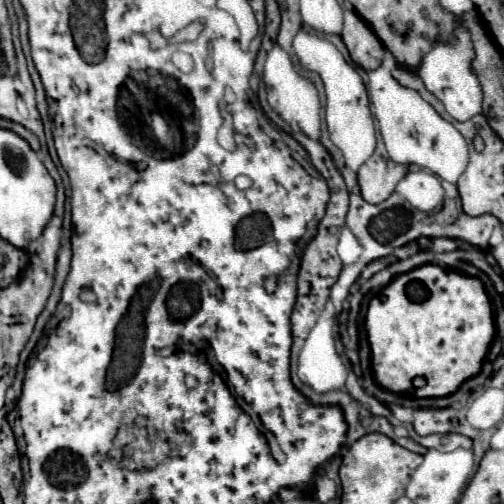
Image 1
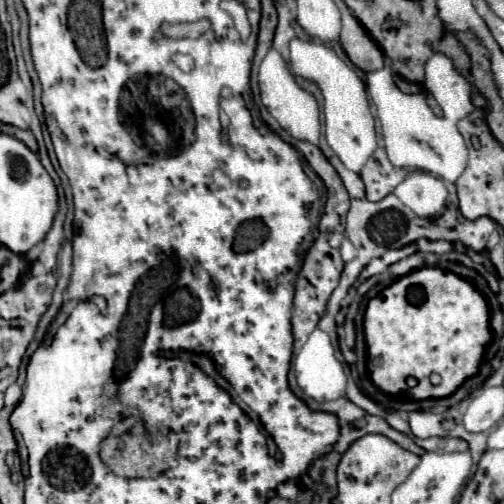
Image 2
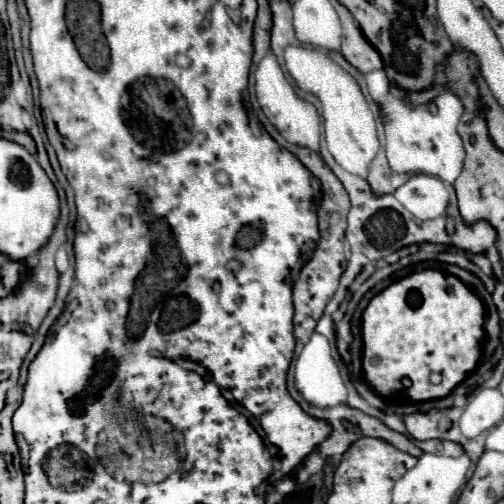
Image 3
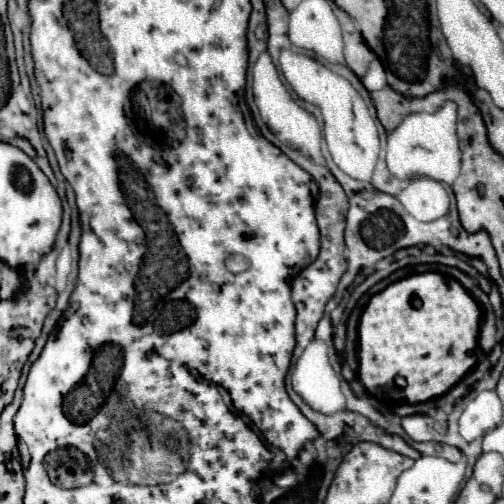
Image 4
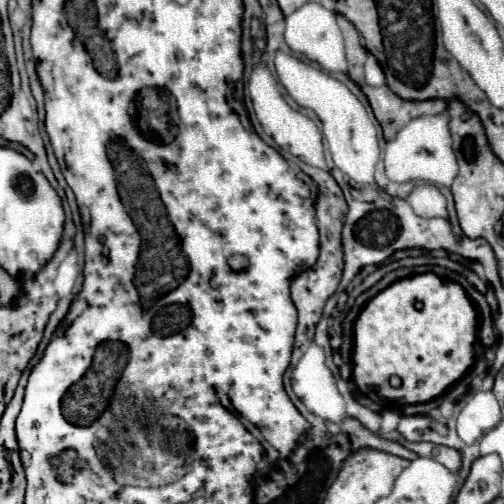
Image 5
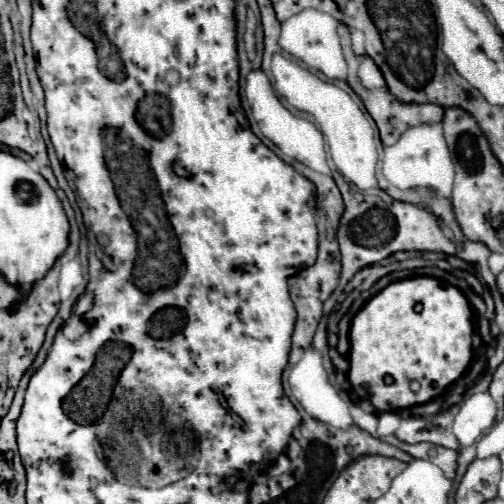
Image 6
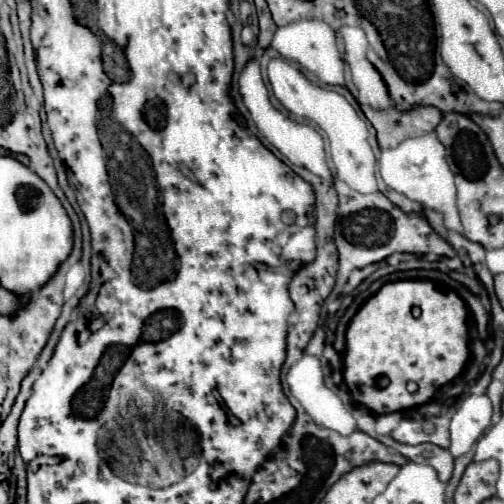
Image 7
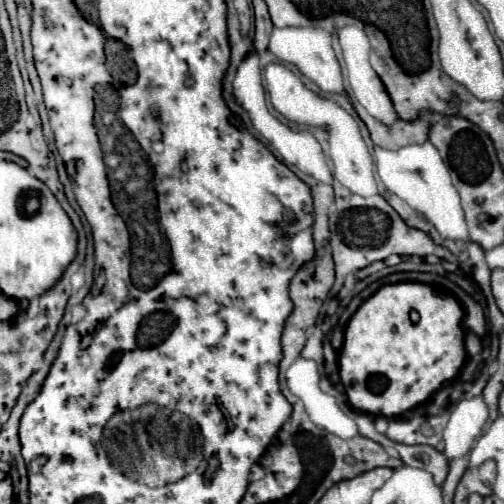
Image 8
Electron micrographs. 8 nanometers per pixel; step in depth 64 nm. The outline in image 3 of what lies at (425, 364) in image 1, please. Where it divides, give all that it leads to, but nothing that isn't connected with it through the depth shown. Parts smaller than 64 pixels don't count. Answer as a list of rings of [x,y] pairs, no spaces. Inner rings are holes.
[[[422,270],[410,274],[386,290],[376,294],[362,314],[362,370],[366,382],[374,388],[378,396],[390,396],[400,392],[400,378],[408,376],[412,386],[404,390],[414,402],[444,398],[462,380],[474,372],[479,364],[484,342],[484,306],[476,294],[472,294],[464,282],[452,274],[442,274],[438,270]],[[438,372],[442,376],[440,384],[430,382],[430,374]]]

